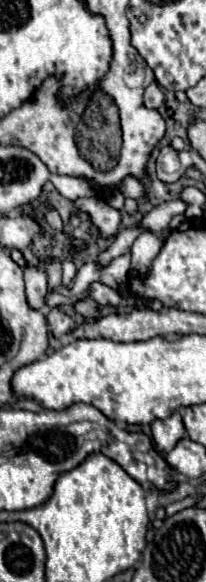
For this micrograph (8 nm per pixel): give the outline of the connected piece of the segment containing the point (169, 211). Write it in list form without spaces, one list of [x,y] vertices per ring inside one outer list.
[[[181,199],[165,202],[153,208],[141,221],[140,227],[144,227],[153,233],[158,233],[169,226],[171,219],[184,214],[187,204]]]

